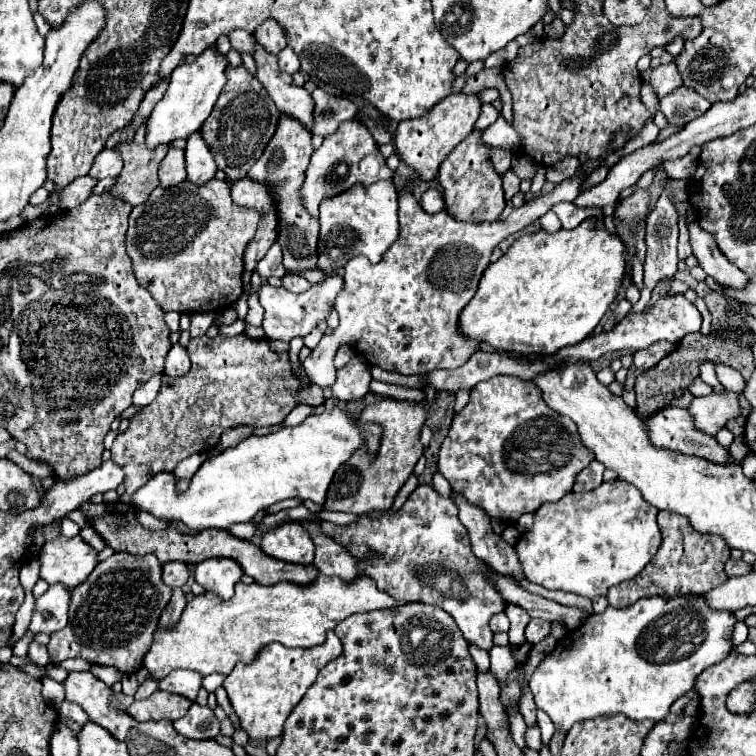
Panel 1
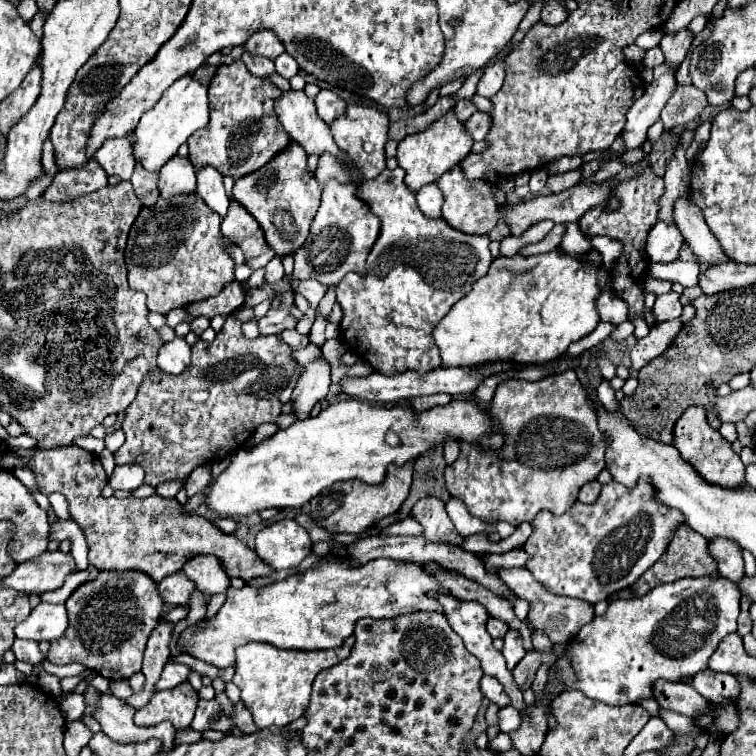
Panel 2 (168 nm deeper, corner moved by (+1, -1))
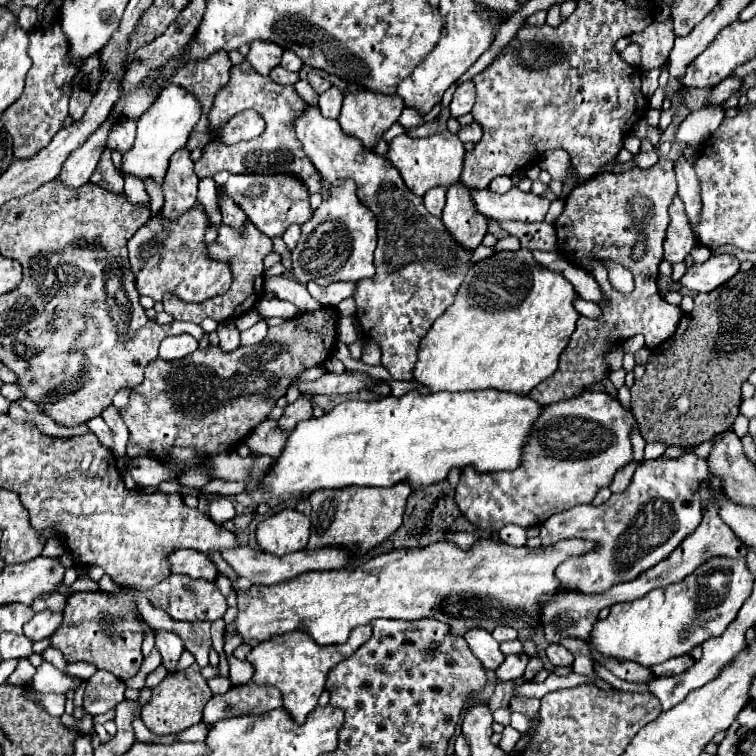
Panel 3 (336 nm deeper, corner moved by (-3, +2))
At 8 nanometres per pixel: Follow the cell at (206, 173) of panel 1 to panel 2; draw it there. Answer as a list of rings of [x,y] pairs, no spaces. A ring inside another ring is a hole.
[[[202,167],[200,171],[196,171],[196,193],[206,201],[208,207],[212,207],[218,215],[226,215],[228,211],[228,195],[224,191],[222,185],[222,175],[214,169],[214,167]]]

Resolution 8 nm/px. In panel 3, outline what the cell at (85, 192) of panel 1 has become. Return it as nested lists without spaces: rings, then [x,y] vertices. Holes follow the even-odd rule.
[[[106,148],[106,150],[102,152],[102,158],[100,158],[98,166],[96,166],[96,174],[94,174],[90,180],[92,180],[94,184],[98,184],[100,188],[110,190],[110,192],[117,194],[124,192],[124,188],[122,188],[122,176],[120,176],[120,172],[114,168],[112,158],[110,158],[110,148]],[[98,172],[102,172],[102,180],[96,178]]]

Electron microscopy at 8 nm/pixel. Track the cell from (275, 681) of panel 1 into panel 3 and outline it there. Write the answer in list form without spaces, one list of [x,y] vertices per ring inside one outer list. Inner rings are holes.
[[[360,628],[352,632],[346,644],[334,644],[334,646],[320,646],[312,642],[312,636],[308,632],[298,630],[298,632],[288,632],[280,636],[272,636],[264,642],[260,642],[252,652],[246,656],[250,664],[254,664],[256,672],[254,678],[258,684],[272,684],[276,686],[282,696],[284,696],[284,708],[290,712],[290,716],[298,722],[304,724],[306,716],[310,710],[318,704],[320,694],[324,692],[324,684],[328,680],[328,672],[352,656],[360,648]]]

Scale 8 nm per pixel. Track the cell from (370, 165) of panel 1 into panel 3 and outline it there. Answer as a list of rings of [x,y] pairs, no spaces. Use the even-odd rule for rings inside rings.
[[[358,90],[344,96],[340,112],[340,126],[346,134],[356,136],[368,150],[382,138],[382,134],[398,120],[404,102],[398,94],[378,94],[372,90]]]

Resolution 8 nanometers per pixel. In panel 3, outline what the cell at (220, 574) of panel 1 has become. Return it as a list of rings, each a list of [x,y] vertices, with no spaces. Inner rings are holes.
[[[176,550],[168,556],[170,568],[174,574],[184,574],[192,578],[206,578],[206,580],[216,580],[216,566],[214,562],[198,550]]]

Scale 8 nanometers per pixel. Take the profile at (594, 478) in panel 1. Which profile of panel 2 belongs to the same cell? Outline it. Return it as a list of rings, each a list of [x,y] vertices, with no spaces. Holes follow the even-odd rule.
[[[594,479],[592,483],[586,483],[586,485],[580,489],[578,499],[580,499],[582,503],[594,503],[594,501],[598,499],[598,495],[600,495],[600,489],[602,489],[600,481],[598,481],[598,479]]]

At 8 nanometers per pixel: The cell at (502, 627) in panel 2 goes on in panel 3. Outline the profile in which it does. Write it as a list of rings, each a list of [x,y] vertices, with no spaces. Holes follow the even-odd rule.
[[[498,626],[492,636],[498,640],[498,642],[508,642],[508,640],[516,640],[518,638],[518,632],[514,628],[508,628],[508,626]]]

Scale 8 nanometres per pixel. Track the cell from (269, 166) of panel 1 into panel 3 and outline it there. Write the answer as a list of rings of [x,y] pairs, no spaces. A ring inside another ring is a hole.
[[[290,174],[230,176],[228,182],[224,184],[224,192],[246,212],[250,222],[270,238],[282,236],[290,224],[304,224],[308,218],[312,218],[308,188],[304,186],[304,182],[300,182]]]

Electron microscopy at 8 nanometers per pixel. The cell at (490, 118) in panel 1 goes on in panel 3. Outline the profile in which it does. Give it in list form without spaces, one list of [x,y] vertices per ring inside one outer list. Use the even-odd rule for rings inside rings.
[[[472,122],[470,126],[464,126],[458,136],[460,136],[462,142],[472,142],[472,144],[476,144],[476,142],[480,142],[480,138],[482,138],[482,128],[480,128],[478,122]]]

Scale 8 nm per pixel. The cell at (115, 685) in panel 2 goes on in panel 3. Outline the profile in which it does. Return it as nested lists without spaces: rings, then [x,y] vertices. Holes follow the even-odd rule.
[[[160,665],[156,670],[147,676],[145,686],[150,688],[156,687],[167,676],[167,674],[167,670],[163,667],[163,665]]]

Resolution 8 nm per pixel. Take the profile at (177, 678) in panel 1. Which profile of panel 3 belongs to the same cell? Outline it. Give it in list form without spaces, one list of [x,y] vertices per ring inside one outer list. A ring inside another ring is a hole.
[[[154,630],[154,636],[156,636],[156,648],[162,654],[162,664],[168,668],[168,672],[172,672],[184,650],[184,642],[178,634],[168,630]]]

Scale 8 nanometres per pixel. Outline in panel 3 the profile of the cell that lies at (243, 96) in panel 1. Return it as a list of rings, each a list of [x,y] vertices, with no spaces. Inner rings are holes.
[[[248,62],[234,66],[230,70],[228,84],[216,94],[210,124],[222,126],[226,120],[236,116],[238,112],[252,108],[266,120],[266,130],[248,142],[240,142],[234,146],[226,146],[218,140],[212,140],[206,148],[202,158],[196,162],[196,176],[198,178],[210,178],[216,172],[228,170],[230,174],[294,174],[298,180],[302,180],[310,194],[320,190],[320,172],[314,168],[314,164],[308,160],[300,140],[294,132],[294,120],[308,108],[308,104],[296,94],[292,86],[280,86],[272,82],[268,76],[260,76]]]

